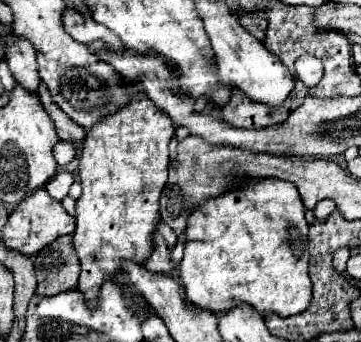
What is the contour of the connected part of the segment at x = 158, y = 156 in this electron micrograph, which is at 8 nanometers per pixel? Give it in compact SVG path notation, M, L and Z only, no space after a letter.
M126 83L126 89L134 93L130 107L124 111L108 115L102 123L96 123L86 137L86 143L80 149L80 183L82 183L82 197L76 201L76 231L74 231L74 249L78 261L82 265L82 273L78 279L78 291L84 295L90 307L98 305L98 293L104 281L114 281L122 275L122 263L134 261L144 265L154 249L152 235L156 225L160 223L160 193L166 185L168 177L168 143L174 137L174 123L172 119L162 113L146 95L138 83Z

